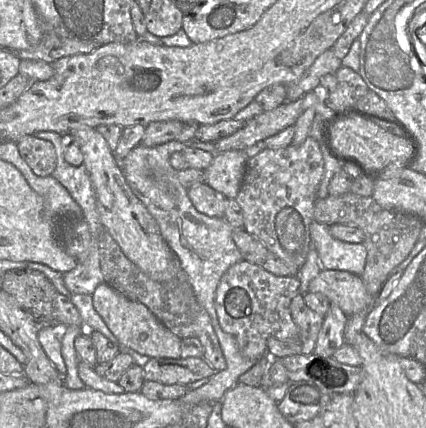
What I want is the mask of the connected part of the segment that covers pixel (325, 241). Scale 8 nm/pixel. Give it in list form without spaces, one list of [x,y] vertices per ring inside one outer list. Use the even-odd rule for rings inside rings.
[[[314,221],[310,225],[312,245],[318,253],[322,270],[340,270],[361,276],[366,265],[364,243],[348,243],[334,238],[329,226]]]

